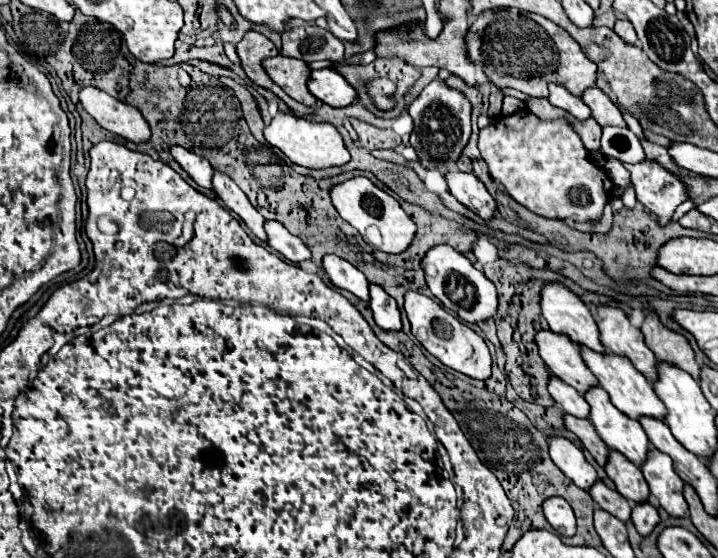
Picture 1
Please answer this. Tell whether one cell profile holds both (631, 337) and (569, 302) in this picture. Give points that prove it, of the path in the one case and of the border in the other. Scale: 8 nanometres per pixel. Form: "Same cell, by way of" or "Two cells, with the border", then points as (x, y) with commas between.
Two cells, with the border (591, 308), (592, 315), (594, 316), (595, 322), (597, 323), (597, 328), (599, 329), (600, 341), (603, 343), (603, 346), (606, 348), (606, 351)

